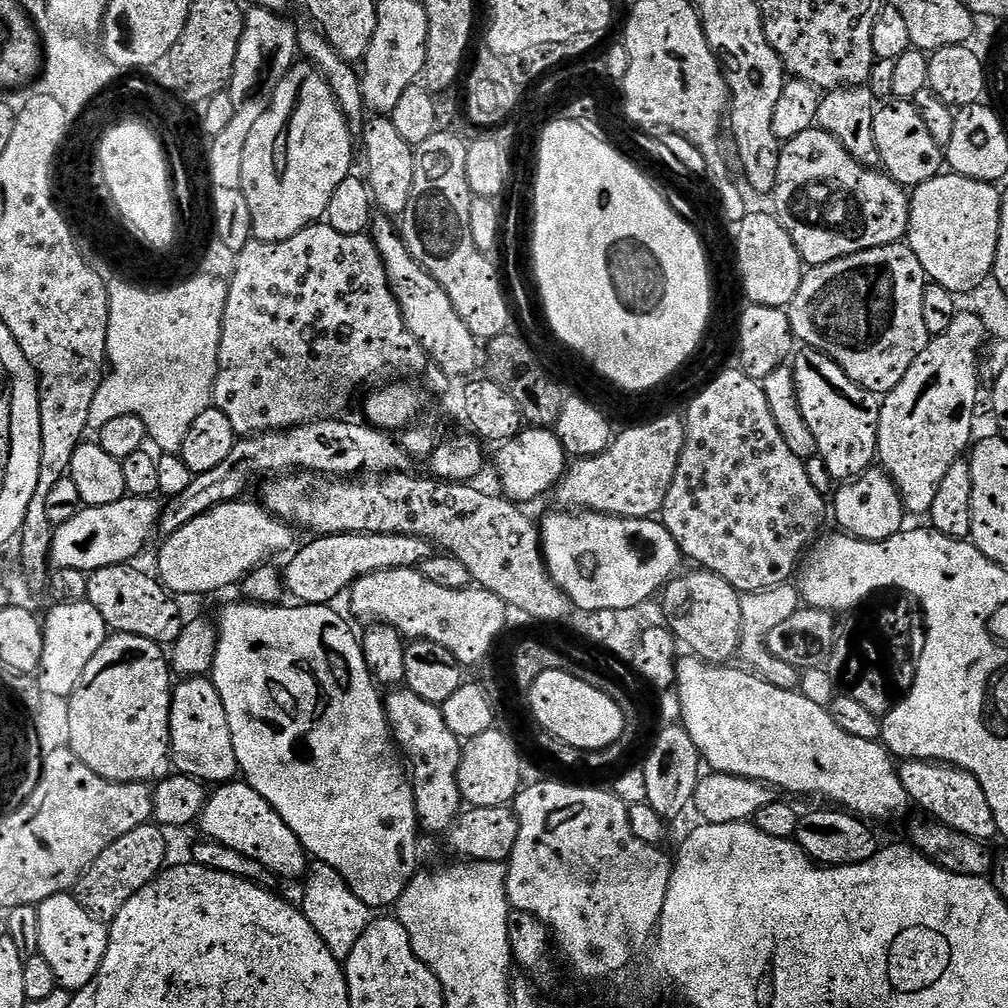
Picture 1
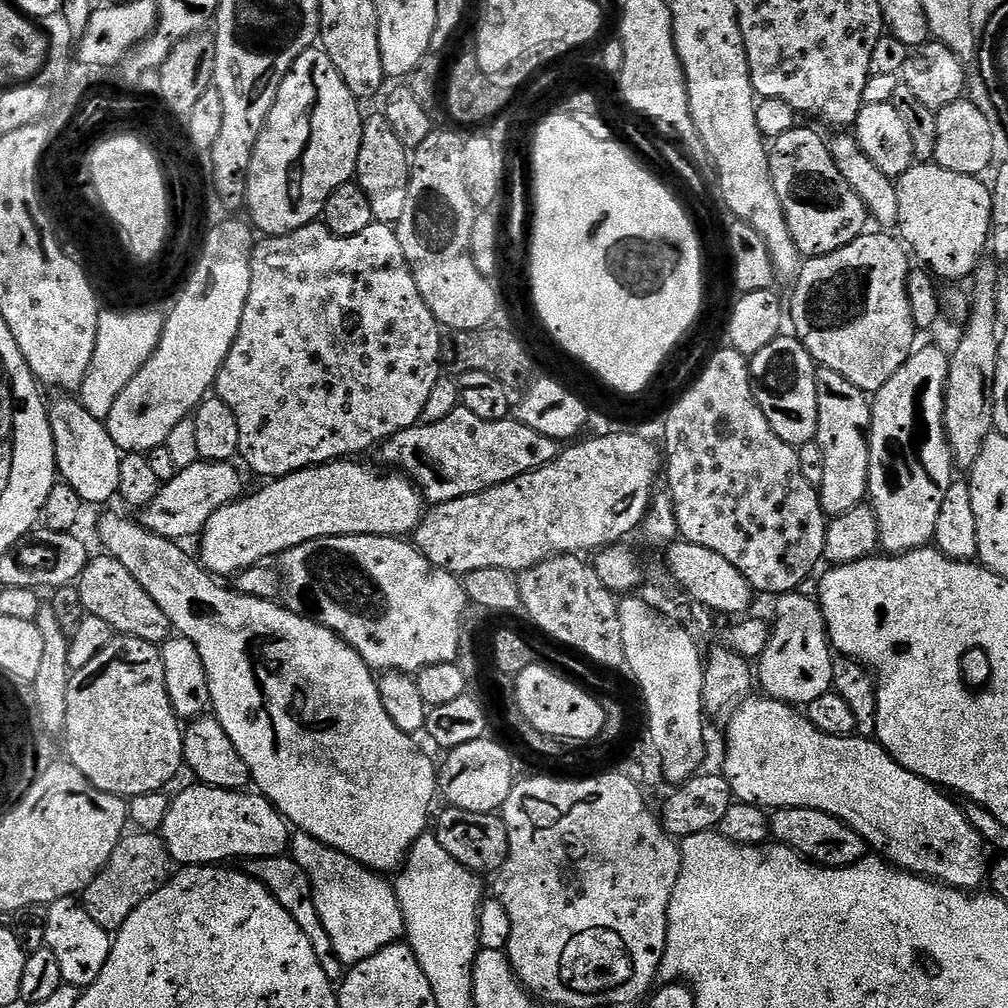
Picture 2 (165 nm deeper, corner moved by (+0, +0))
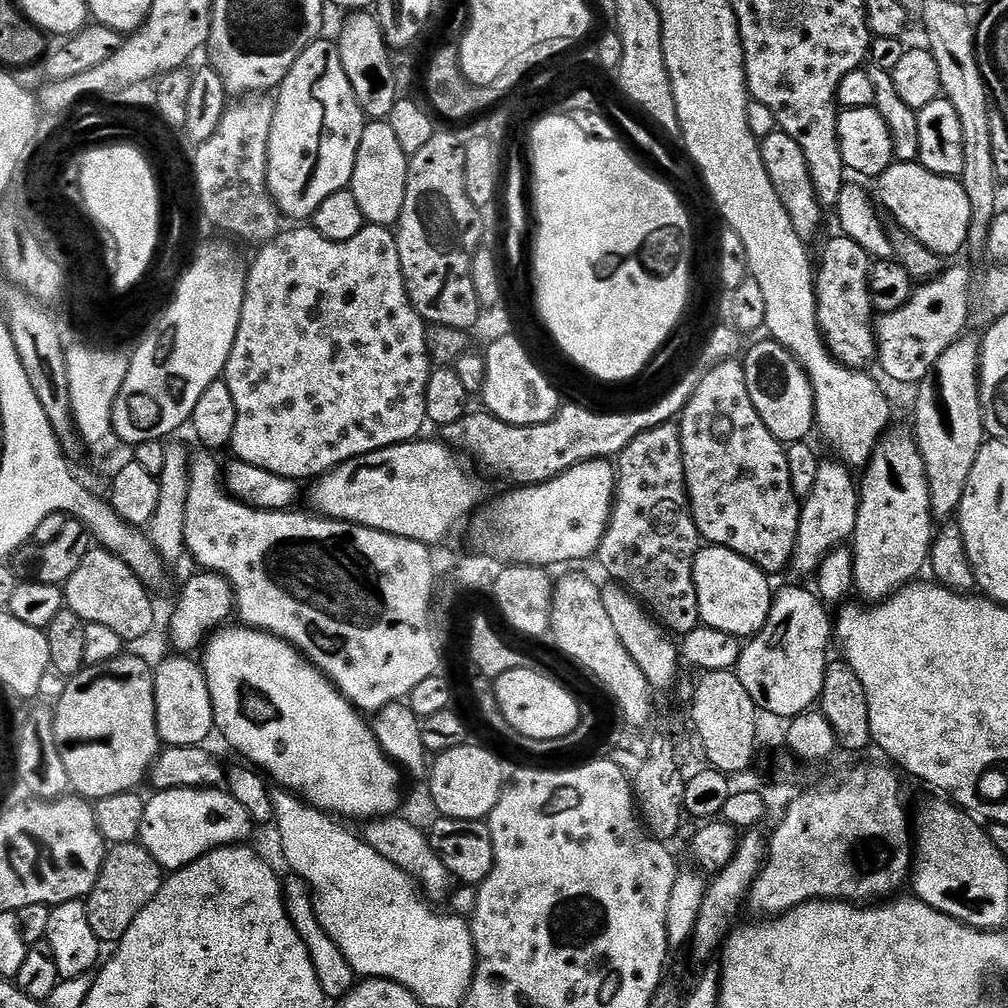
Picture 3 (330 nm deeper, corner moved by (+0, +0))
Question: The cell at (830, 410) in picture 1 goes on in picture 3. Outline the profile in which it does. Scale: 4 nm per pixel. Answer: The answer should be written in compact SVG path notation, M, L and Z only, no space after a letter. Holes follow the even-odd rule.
M839 462L821 463L818 478L814 481L814 490L803 501L800 509L800 533L796 543L796 553L792 555L791 571L800 576L811 577L820 569L820 563L831 552L847 545L853 539L858 522L860 489L853 469Z

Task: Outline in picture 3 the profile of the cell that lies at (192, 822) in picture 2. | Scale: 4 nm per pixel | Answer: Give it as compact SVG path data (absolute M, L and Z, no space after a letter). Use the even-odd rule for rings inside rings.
M219 787L175 788L147 797L139 843L159 862L161 868L175 870L190 866L216 848L243 845L252 827L252 815L231 792Z

